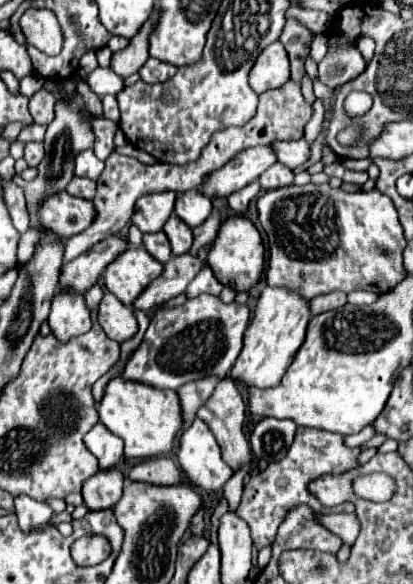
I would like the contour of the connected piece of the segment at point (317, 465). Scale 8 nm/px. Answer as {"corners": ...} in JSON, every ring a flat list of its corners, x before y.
{"corners":[[298,427,296,439,290,451,286,453,286,457,278,463,270,463,262,473,250,477,248,485,244,487,240,507,236,509,236,513,250,525,252,541,256,549,274,543,278,525,284,521,286,513,298,505,310,505,312,511,320,511,320,513,354,513,352,503,340,503,336,507,322,505,316,499,316,495,308,491,308,483,322,475,342,475,356,469,360,465,358,463,360,451,362,451,360,447,344,445,344,435,336,435,328,431,312,431,310,427]]}

